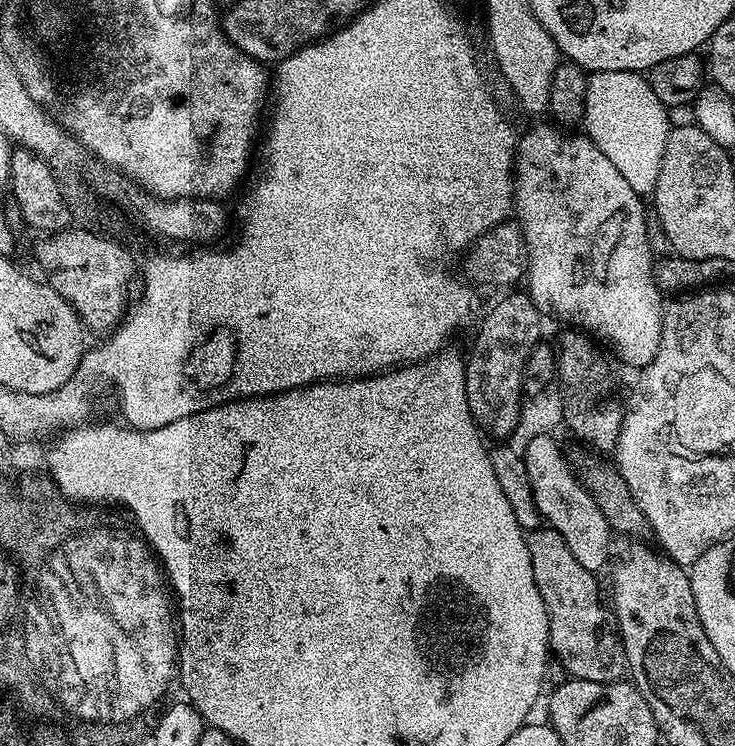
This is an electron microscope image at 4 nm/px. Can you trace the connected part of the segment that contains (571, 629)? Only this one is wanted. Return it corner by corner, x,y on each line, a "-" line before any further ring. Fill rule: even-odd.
541,526
527,533
530,562
534,566
534,582
538,586
538,594
542,594
542,602
546,602
548,611
548,647
551,655
568,671
569,677
590,682
610,684
625,675
624,643
616,627
613,613
609,605
600,597
600,588
596,585
597,577
586,566
574,559
570,546
566,546
566,538
554,529

